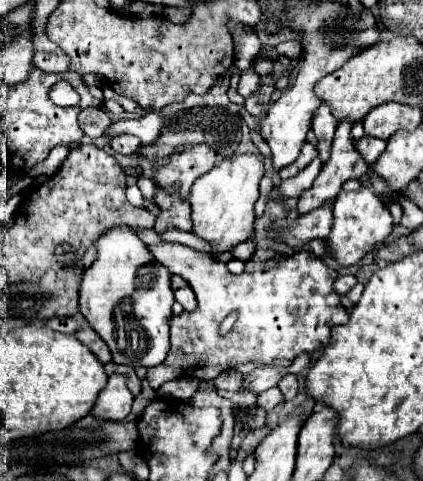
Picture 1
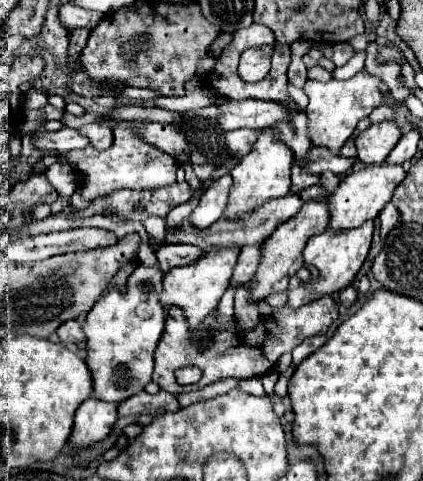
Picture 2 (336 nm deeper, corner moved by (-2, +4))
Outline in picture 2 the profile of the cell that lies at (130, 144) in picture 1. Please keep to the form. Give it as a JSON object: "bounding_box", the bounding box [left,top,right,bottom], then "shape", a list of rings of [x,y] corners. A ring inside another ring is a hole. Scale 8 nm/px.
{"bounding_box":[77,123,113,149],"shape":[[[89,123],[89,125],[81,125],[77,131],[81,131],[81,135],[87,135],[87,139],[95,149],[107,149],[113,143],[113,131],[107,125]]]}

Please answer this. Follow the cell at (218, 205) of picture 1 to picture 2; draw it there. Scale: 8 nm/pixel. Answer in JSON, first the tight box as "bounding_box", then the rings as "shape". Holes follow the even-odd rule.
{"bounding_box":[159,247,239,329],"shape":[[[225,247],[221,251],[207,251],[207,255],[201,257],[199,261],[185,267],[175,267],[171,269],[171,273],[165,273],[163,291],[159,297],[163,303],[163,309],[169,309],[171,305],[179,307],[183,315],[187,315],[189,327],[195,329],[219,305],[219,299],[229,287],[229,277],[237,263],[237,255],[239,255],[237,247]]]}

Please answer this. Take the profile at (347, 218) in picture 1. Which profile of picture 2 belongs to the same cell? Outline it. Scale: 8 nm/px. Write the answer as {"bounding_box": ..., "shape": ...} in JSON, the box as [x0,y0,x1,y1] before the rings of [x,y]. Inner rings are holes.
{"bounding_box":[287,221,373,309],"shape":[[[365,221],[361,227],[349,229],[349,231],[325,229],[323,233],[311,237],[303,251],[303,261],[305,261],[303,267],[317,269],[317,277],[305,285],[299,281],[299,277],[291,277],[289,289],[287,289],[287,307],[291,307],[291,309],[303,307],[303,303],[311,303],[323,295],[333,295],[333,293],[345,289],[347,285],[351,285],[355,281],[363,261],[367,259],[367,253],[371,247],[371,237],[373,237],[373,221]]]}

